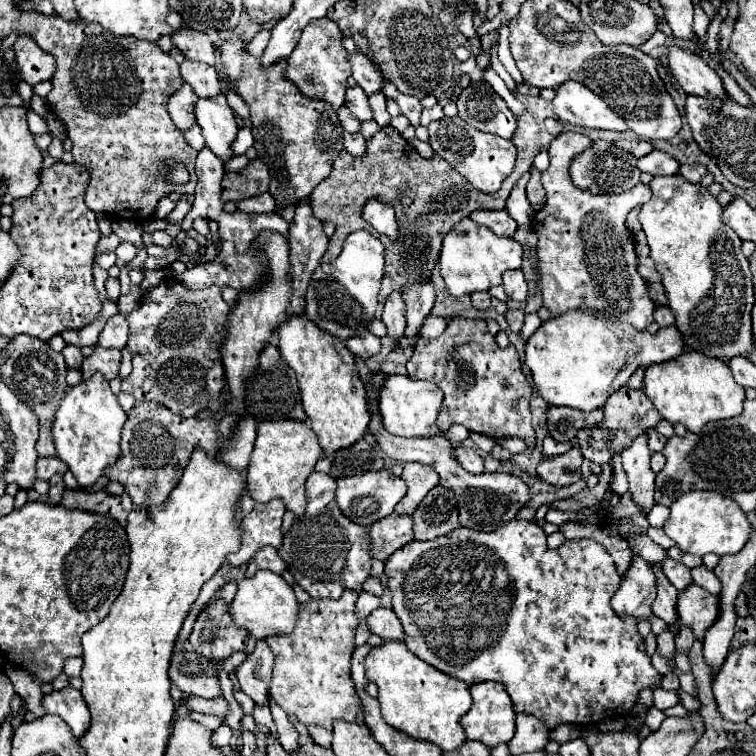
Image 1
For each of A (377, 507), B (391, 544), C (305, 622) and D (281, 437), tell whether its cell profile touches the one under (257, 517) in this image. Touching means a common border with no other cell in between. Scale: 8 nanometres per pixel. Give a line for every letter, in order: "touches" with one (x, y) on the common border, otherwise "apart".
A: apart
B: apart
C: apart
D: touches (273, 499)

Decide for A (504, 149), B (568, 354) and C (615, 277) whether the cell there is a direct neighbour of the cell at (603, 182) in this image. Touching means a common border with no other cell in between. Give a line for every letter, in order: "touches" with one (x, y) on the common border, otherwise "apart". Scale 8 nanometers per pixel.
A: apart
B: apart
C: touches (588, 190)

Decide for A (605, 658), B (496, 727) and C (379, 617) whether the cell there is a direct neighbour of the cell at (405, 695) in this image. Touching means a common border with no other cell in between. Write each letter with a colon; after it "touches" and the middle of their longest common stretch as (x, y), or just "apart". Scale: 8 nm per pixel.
A: touches (434, 666)
B: touches (465, 713)
C: touches (394, 640)

